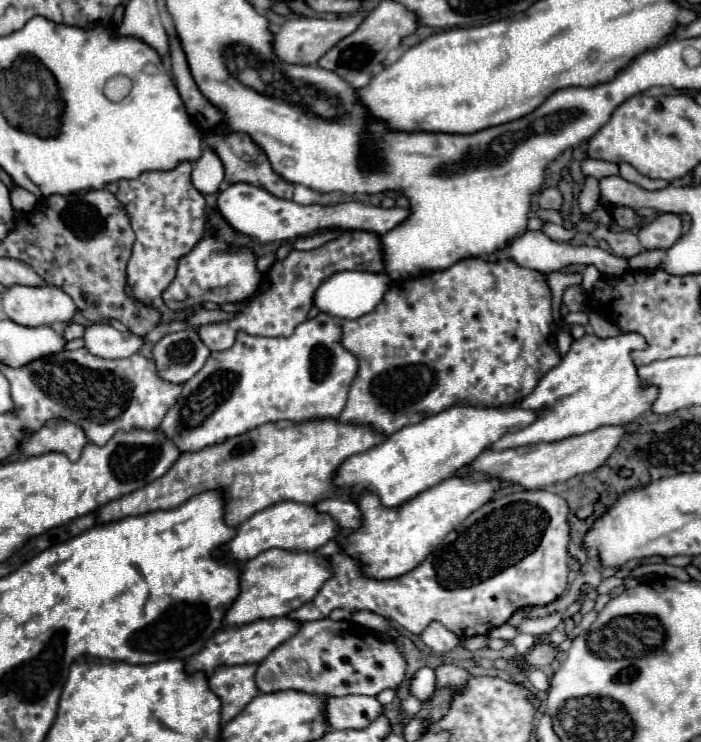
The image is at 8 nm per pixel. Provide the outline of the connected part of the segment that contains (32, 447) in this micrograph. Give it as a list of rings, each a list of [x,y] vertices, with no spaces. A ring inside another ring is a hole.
[[[49,420],[41,430],[37,430],[31,438],[21,442],[25,456],[41,456],[47,452],[63,452],[69,458],[77,460],[81,456],[83,446],[87,444],[85,432],[81,426],[69,420]]]

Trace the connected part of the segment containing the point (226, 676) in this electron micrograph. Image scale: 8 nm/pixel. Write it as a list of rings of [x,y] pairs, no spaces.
[[[241,664],[241,666],[219,666],[209,676],[211,690],[221,698],[221,722],[227,724],[233,720],[257,694],[255,670],[259,664]]]

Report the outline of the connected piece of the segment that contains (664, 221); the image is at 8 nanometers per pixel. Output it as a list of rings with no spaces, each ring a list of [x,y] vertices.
[[[659,214],[655,220],[641,226],[637,236],[645,250],[669,248],[681,236],[681,216],[679,214]]]

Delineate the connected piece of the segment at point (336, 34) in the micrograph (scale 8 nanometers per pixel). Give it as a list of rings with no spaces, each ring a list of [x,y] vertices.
[[[359,10],[351,16],[343,16],[343,18],[333,18],[333,20],[325,20],[325,18],[305,18],[305,16],[299,16],[299,18],[293,18],[293,20],[287,20],[281,30],[275,34],[275,54],[289,62],[289,64],[317,64],[317,60],[329,52],[337,42],[341,42],[345,36],[353,34],[359,24],[365,20],[365,12]]]

